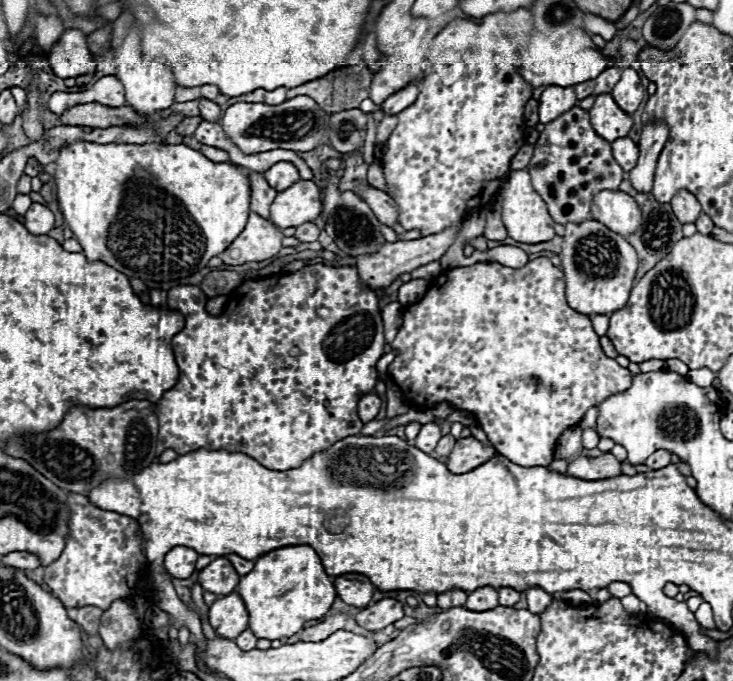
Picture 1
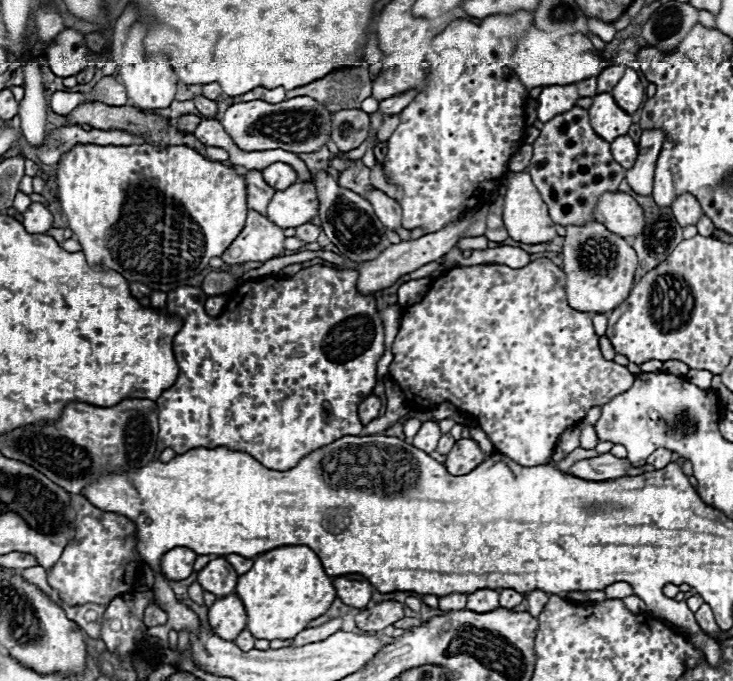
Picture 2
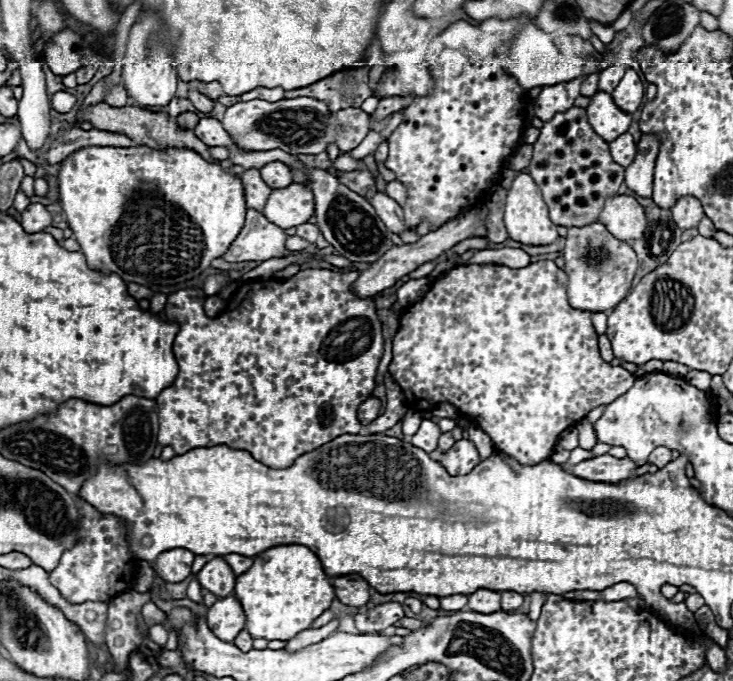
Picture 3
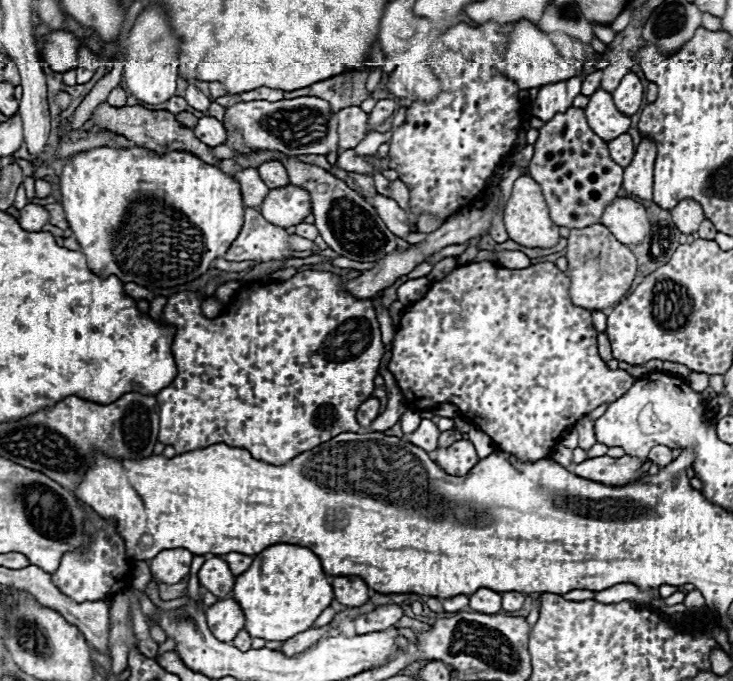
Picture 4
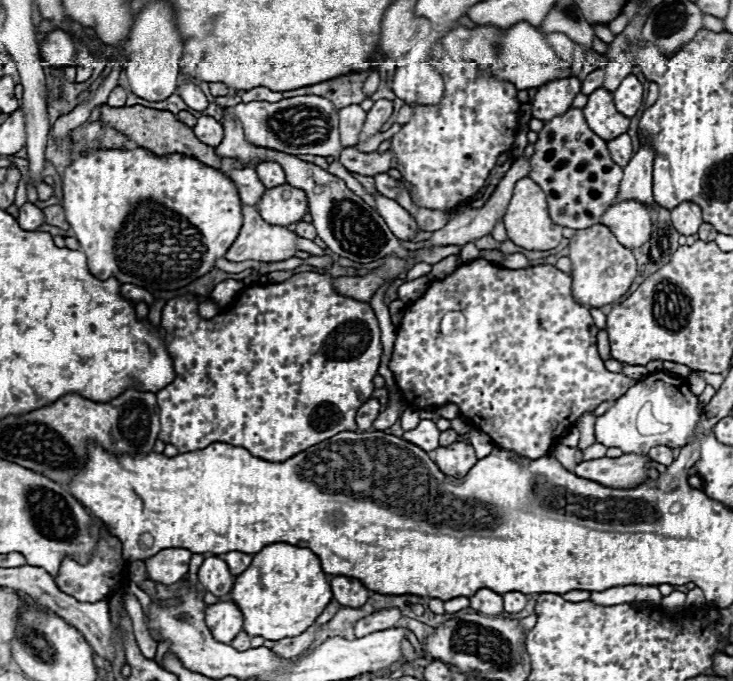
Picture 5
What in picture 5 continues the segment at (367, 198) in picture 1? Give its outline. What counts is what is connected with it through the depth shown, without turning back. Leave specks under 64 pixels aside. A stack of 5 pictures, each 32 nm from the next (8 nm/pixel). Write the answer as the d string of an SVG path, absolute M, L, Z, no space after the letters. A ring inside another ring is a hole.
M376 196L376 210L388 224L388 228L398 236L400 240L410 240L418 232L422 232L416 224L416 220L402 208L398 202L386 198L386 196Z

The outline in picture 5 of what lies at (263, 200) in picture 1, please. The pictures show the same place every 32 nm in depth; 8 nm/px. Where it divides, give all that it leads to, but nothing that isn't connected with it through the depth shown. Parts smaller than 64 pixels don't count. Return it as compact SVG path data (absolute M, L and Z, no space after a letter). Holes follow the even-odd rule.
M242 168L242 170L230 170L228 176L236 182L238 186L238 194L242 204L246 206L256 206L260 202L260 198L266 192L266 186L260 182L258 174L254 168Z

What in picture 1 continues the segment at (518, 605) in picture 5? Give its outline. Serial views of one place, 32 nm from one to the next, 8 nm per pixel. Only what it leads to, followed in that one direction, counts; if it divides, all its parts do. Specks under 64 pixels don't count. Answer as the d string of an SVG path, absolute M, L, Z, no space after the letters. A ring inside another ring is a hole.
M500 588L498 596L500 596L500 606L508 606L508 608L520 600L520 592L516 592L512 588Z

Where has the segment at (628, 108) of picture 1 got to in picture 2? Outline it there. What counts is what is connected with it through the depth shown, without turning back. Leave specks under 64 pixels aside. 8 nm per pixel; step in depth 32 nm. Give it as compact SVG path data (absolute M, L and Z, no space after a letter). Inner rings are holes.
M626 70L622 80L612 90L612 96L624 112L634 114L644 100L644 86L642 86L638 74L634 70Z

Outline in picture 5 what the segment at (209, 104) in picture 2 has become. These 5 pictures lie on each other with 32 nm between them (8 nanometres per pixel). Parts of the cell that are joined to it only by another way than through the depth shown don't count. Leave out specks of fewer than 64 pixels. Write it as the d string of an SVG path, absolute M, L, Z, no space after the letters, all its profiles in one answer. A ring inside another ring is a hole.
M186 82L182 88L180 88L180 96L182 96L182 100L192 108L192 110L206 110L208 108L208 98L204 96L204 92L196 86L196 84L192 84L192 82Z

